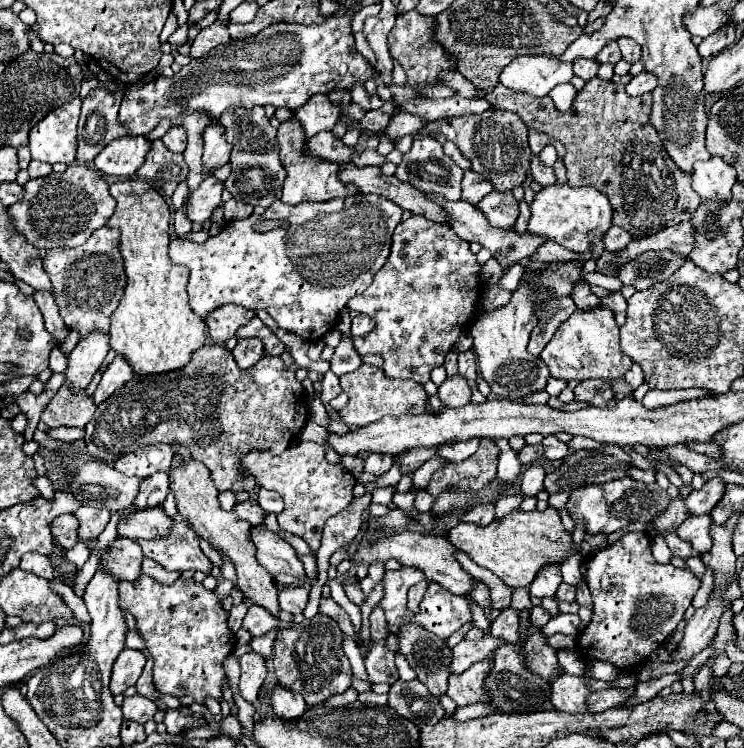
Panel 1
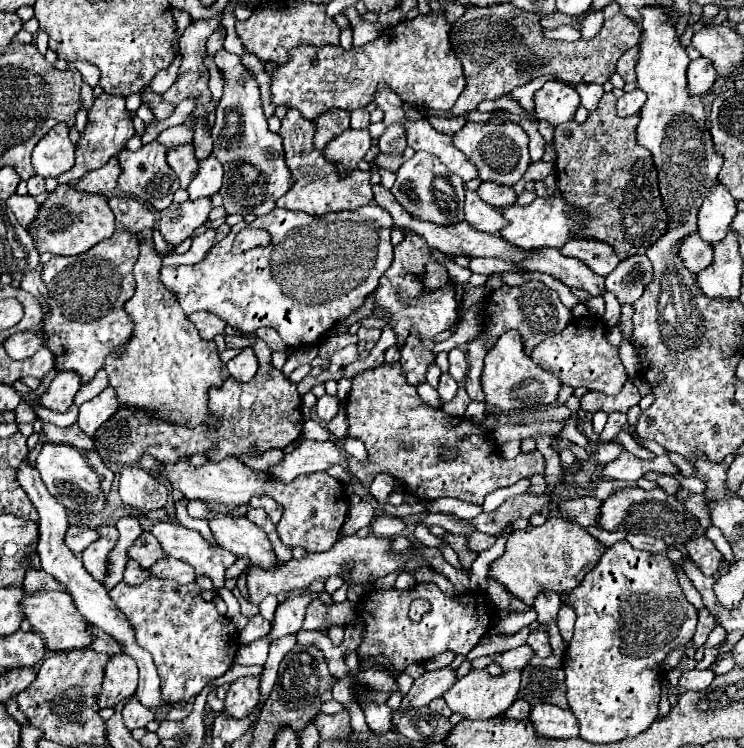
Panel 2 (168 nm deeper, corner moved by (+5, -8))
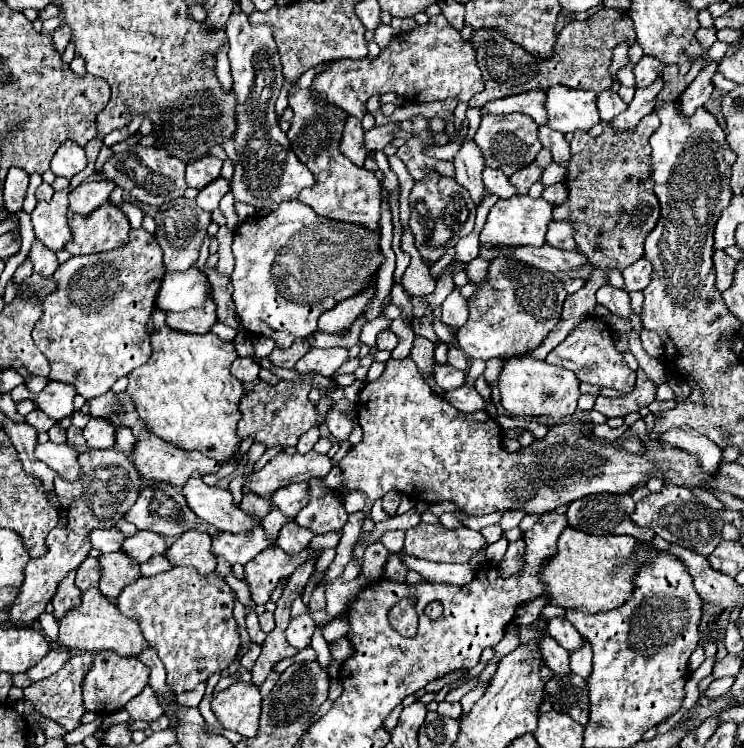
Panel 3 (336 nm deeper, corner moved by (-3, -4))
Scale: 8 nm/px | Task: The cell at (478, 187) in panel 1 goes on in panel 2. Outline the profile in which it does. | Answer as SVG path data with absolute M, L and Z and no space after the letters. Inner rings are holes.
M482 182L476 190L476 194L486 200L492 206L512 206L516 202L516 194L512 188L492 184L492 182Z

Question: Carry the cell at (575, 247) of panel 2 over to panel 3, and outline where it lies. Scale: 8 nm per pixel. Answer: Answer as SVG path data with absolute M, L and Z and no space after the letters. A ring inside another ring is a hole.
M552 220L548 232L546 232L546 242L554 248L564 248L564 250L574 250L574 229L572 222L568 220Z

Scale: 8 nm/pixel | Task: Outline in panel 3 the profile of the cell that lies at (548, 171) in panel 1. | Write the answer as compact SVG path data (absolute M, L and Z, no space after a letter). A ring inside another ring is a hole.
M558 182L558 184L552 184L552 186L546 186L544 188L544 192L542 192L542 198L546 200L546 202L550 202L550 204L560 204L560 202L564 202L566 198L568 198L568 188L566 188L566 184L564 182Z

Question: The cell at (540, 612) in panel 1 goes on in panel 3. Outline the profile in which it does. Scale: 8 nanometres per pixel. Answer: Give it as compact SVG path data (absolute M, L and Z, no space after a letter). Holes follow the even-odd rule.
M544 636L540 642L540 650L544 654L546 666L554 672L554 676L568 676L570 674L570 668L568 668L570 654L554 638Z

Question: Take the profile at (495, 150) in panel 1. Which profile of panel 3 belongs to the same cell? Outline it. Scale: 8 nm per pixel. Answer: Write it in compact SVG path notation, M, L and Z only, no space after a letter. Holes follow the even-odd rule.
M484 114L482 124L474 136L474 142L480 146L486 166L502 170L506 176L512 176L516 170L526 168L534 162L542 144L538 142L538 126L526 114Z

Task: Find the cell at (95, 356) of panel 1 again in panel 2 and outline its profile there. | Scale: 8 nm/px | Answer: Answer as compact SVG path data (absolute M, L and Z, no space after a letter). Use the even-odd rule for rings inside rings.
M58 372L50 388L42 396L42 406L56 412L66 412L72 406L78 390L80 390L80 376L76 376L76 372Z

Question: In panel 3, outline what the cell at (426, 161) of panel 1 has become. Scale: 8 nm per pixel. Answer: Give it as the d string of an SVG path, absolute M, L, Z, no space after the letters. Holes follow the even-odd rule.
M436 172L428 174L426 180L414 184L412 192L410 192L410 220L408 220L408 226L414 234L414 246L418 248L422 260L426 262L438 262L446 250L442 248L432 248L430 246L430 240L426 238L426 222L428 220L444 220L444 222L452 222L452 224L458 224L458 230L452 234L452 238L448 240L446 248L452 248L456 246L456 242L462 238L462 236L468 236L472 230L474 230L474 218L476 218L476 204L472 202L472 198L468 196L466 188L462 188L454 178L446 178L446 176L438 176Z

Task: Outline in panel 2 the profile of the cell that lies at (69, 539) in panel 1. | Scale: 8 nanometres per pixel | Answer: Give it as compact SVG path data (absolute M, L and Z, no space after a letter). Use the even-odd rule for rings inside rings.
M70 526L66 536L64 536L64 542L68 544L68 548L78 554L82 550L86 550L94 540L98 538L98 534L92 530L92 528L82 528L82 526Z

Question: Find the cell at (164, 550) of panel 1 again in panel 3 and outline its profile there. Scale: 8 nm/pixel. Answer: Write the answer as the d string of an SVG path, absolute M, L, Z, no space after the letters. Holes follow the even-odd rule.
M140 530L140 532L136 532L136 536L126 538L122 550L126 556L132 556L132 560L142 564L148 558L164 552L164 536Z

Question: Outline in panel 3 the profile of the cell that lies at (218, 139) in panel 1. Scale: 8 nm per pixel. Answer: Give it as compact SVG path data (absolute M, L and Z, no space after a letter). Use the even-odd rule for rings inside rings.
M224 178L214 180L212 184L208 184L206 188L200 190L200 194L196 198L196 204L206 212L214 212L226 192L228 192L228 182Z

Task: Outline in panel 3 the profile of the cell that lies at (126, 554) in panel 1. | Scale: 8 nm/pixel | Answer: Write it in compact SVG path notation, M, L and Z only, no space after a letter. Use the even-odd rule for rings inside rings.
M160 554L160 556L152 556L148 562L140 564L140 572L142 572L142 576L162 574L162 572L168 572L168 568L172 568L172 564L168 564L168 558L166 558L164 554Z

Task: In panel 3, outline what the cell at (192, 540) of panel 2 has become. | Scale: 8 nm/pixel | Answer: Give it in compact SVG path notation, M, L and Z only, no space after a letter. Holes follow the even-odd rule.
M260 524L260 528L256 528L256 532L252 532L252 536L232 536L228 532L220 532L218 536L214 536L214 544L212 544L212 552L216 556L224 556L230 564L248 564L258 552L266 550L268 546L272 546L274 540L270 540Z

